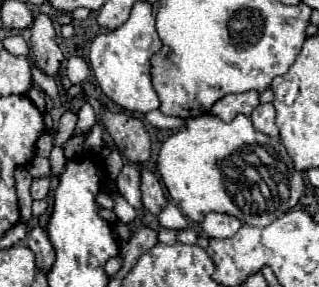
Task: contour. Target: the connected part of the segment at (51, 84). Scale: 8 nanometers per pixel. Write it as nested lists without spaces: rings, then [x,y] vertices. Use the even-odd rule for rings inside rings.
[[[32,69],[32,79],[44,91],[44,95],[48,95],[50,99],[56,99],[60,95],[60,87],[58,87],[56,79],[52,79],[48,75],[42,75],[38,69]]]

